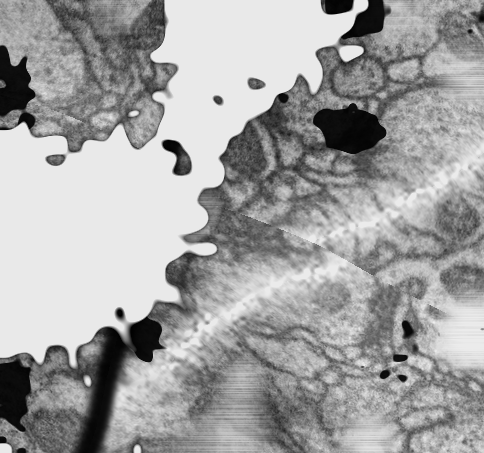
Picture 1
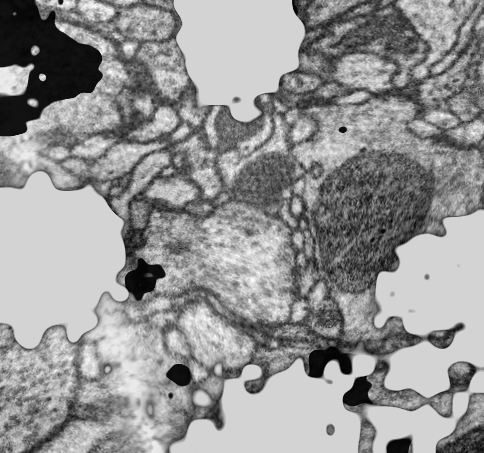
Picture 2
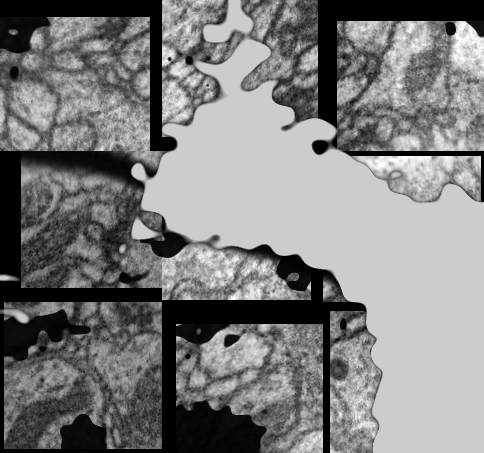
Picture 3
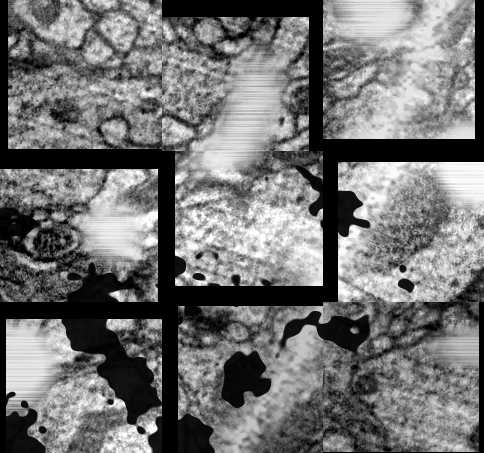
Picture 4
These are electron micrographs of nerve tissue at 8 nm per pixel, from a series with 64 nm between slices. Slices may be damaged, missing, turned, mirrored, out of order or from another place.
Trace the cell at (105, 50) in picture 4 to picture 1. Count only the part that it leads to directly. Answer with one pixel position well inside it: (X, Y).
(408, 70)

